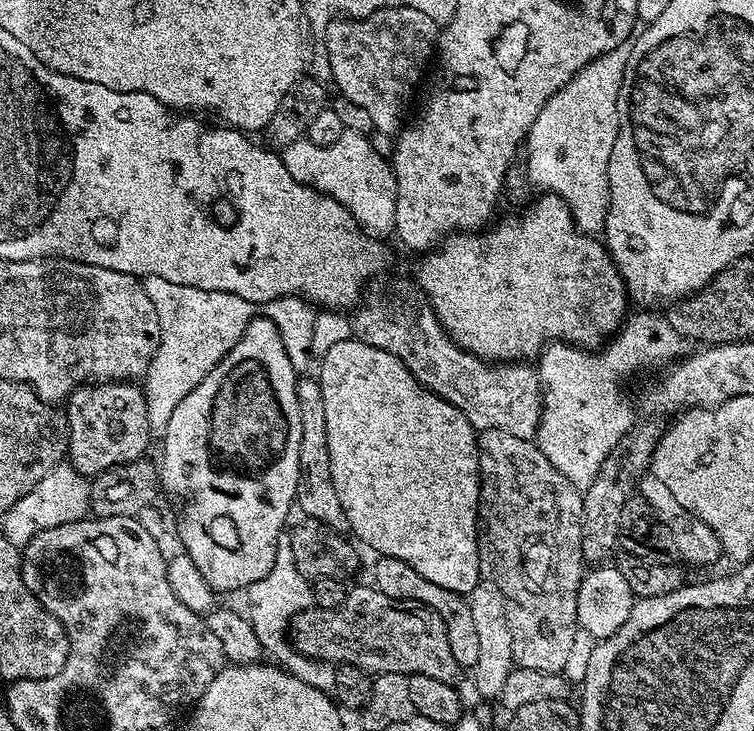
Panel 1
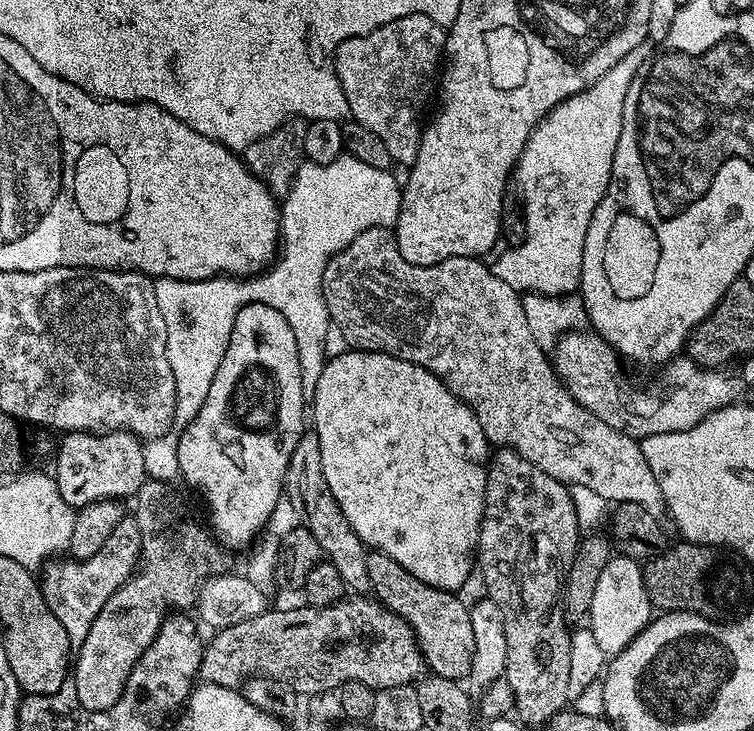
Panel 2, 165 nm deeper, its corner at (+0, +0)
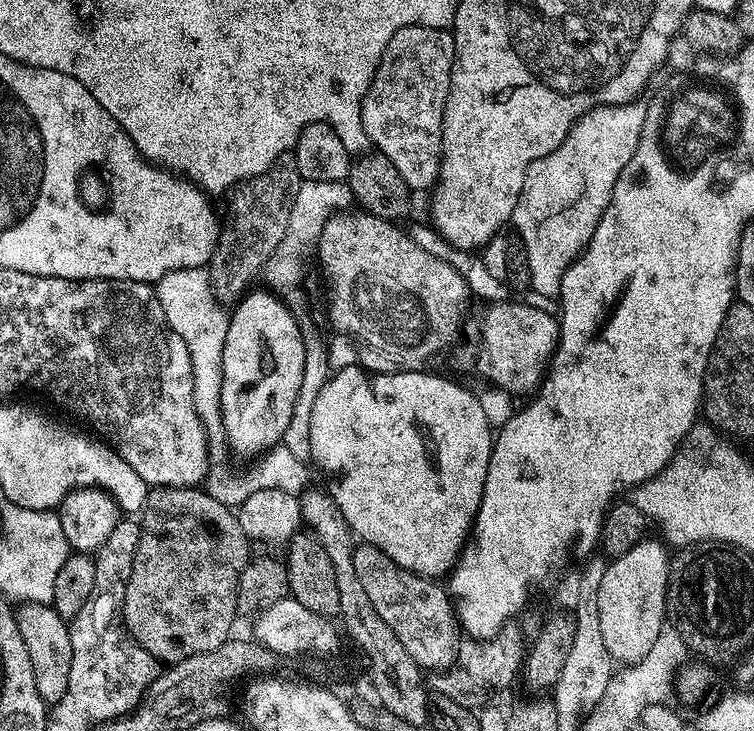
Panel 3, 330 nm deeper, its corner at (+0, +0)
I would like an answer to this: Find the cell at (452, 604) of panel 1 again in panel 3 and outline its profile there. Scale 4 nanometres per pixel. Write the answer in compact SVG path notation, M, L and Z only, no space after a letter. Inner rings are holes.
M357 543L354 550L354 570L370 598L374 610L382 614L386 626L394 630L398 642L406 646L410 658L422 670L447 670L457 663L462 628L458 623L454 600L435 579L419 576L398 566L378 546Z

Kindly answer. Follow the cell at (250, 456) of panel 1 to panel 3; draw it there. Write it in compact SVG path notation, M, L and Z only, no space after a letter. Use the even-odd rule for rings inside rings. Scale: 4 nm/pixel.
M249 291L228 317L220 395L228 447L235 455L251 458L283 441L304 372L304 339L292 311L271 291L256 291Z

